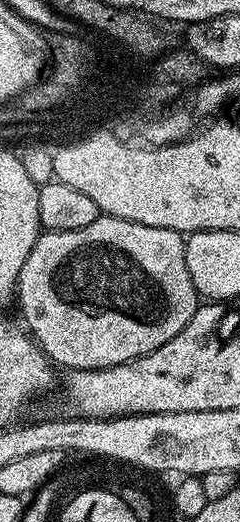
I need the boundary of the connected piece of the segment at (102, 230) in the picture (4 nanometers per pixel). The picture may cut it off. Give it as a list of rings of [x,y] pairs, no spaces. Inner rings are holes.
[[[99,215],[95,223],[87,223],[87,227],[79,227],[79,231],[45,231],[38,236],[35,247],[31,247],[31,255],[27,255],[27,263],[23,263],[23,271],[19,271],[16,304],[21,304],[21,313],[25,316],[28,332],[34,341],[41,346],[45,356],[54,366],[62,365],[65,371],[75,369],[106,369],[122,365],[128,361],[139,359],[167,343],[167,339],[175,339],[187,323],[195,315],[199,304],[199,294],[195,283],[191,283],[191,271],[187,271],[187,255],[185,254],[186,238],[174,229],[163,227],[147,227],[143,223],[135,223],[127,219]]]

